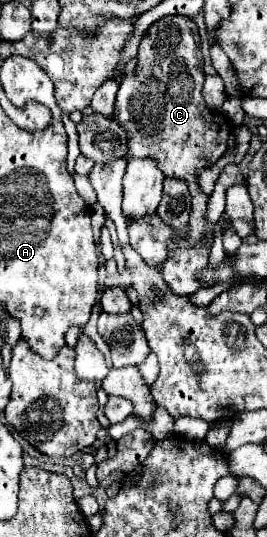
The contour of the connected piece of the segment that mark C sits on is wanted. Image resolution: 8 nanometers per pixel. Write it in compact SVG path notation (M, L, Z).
M163 17L161 21L153 23L151 29L145 33L141 47L139 47L139 65L133 73L125 73L119 83L117 91L117 103L113 111L113 119L121 123L121 127L127 131L127 157L149 157L155 159L157 167L163 171L165 177L173 177L179 181L185 181L191 197L193 197L193 217L189 219L187 233L173 241L169 245L169 251L173 249L191 249L197 247L199 243L207 241L213 243L215 239L215 223L209 223L205 217L209 195L205 195L199 189L199 171L207 169L217 163L219 157L227 151L227 139L231 133L231 123L227 121L225 115L215 115L207 105L201 95L203 81L205 81L205 71L203 71L203 53L201 53L201 39L197 33L197 25L189 17Z

